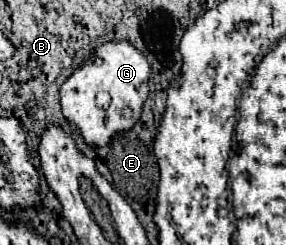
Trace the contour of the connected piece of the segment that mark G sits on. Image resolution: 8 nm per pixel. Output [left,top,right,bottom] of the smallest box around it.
[61,41,149,147]

